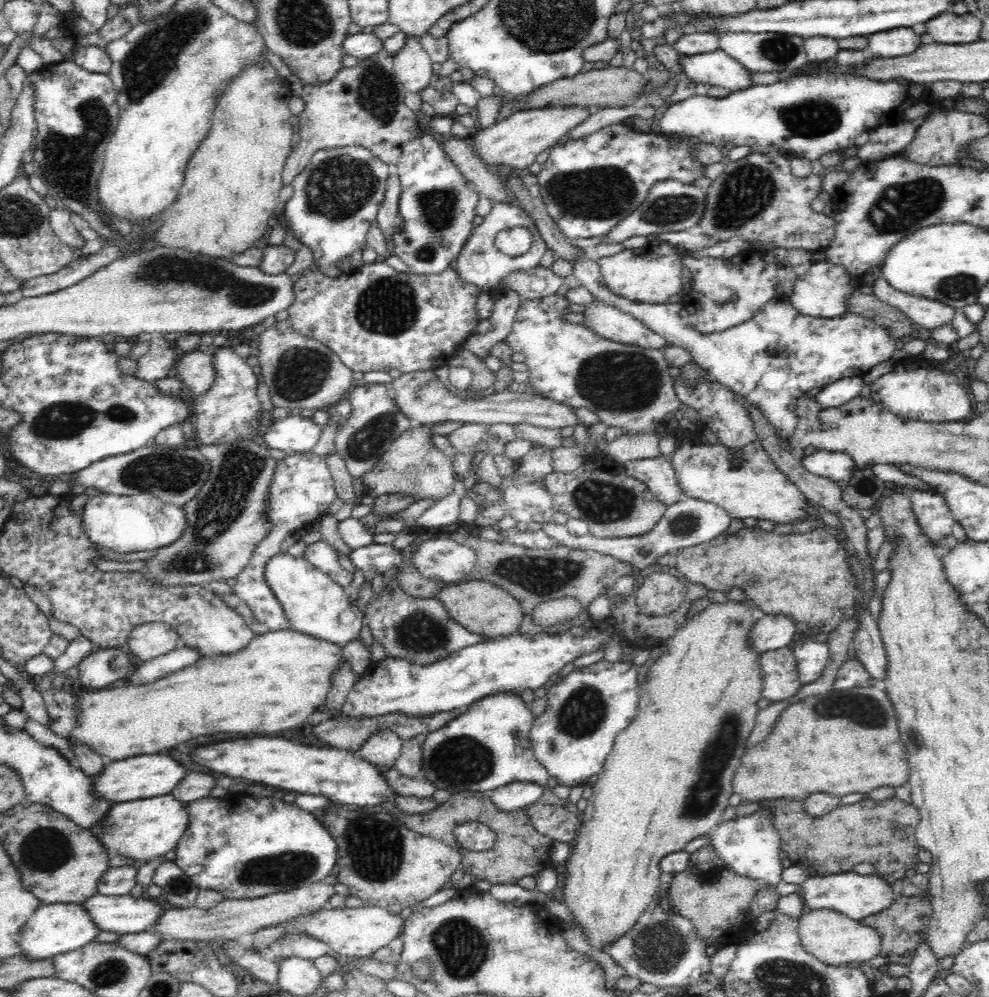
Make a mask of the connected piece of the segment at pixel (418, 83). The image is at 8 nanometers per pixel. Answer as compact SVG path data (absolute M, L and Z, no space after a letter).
M406 36L404 47L393 57L393 65L396 77L408 93L420 93L422 90L433 85L435 80L432 70L433 62L424 51L419 37Z

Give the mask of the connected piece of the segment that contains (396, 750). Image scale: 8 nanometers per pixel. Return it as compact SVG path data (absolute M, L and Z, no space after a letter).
M384 728L368 736L358 753L376 767L393 767L402 752L404 741L405 739L400 738L393 730Z

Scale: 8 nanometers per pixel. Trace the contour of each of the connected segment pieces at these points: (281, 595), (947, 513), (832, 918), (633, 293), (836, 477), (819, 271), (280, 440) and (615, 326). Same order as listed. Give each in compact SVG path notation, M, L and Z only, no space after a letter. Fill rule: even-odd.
M281 551L266 564L265 579L296 632L332 642L342 648L359 638L362 612L351 604L352 599L342 586L304 558L294 558L286 551Z
M898 485L896 488L912 501L912 508L918 525L923 534L934 542L939 542L952 535L952 526L955 524L952 511L948 508L942 493L932 489L920 491Z
M827 908L802 914L799 918L797 933L807 953L814 955L820 962L832 966L842 966L851 962L867 962L879 955L882 946L881 934L878 934L874 927L866 926L866 923Z
M649 247L641 251L624 249L608 257L597 259L603 283L612 294L621 296L632 302L646 302L664 304L670 296L679 294L682 289L684 263L681 260L681 251L674 250L666 256L660 256Z
M816 450L800 461L808 472L829 478L834 482L849 481L856 468L855 462L849 454L830 450Z
M817 261L795 280L793 289L786 296L788 302L800 313L814 318L834 318L842 316L847 310L848 298L859 290L862 283L862 276L850 276L843 266L832 262ZM853 282L853 285L850 285Z
M288 415L274 421L264 432L263 439L268 448L276 448L285 453L305 453L316 446L322 429L310 417Z
M594 298L582 312L584 327L596 335L628 345L638 345L645 349L661 349L670 345L662 336L649 330L642 322L628 313Z

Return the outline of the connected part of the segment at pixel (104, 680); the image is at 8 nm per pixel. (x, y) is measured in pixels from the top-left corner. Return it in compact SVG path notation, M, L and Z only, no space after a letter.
M120 647L95 648L78 666L80 676L77 685L94 689L106 688L116 680L129 678L134 668L127 649Z

